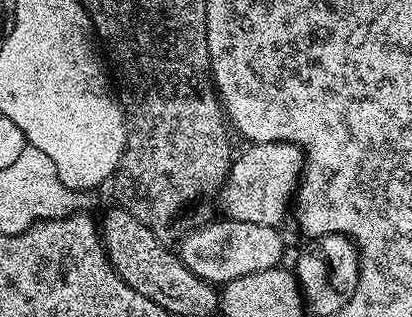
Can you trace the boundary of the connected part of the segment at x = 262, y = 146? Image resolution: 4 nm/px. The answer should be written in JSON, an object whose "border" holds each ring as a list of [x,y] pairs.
{"border":[[[252,143],[243,151],[234,156],[231,171],[227,175],[227,182],[221,188],[223,199],[222,214],[228,219],[237,221],[253,221],[253,225],[269,225],[279,227],[282,219],[289,215],[289,208],[293,203],[293,196],[303,177],[305,156],[303,148],[296,143]]]}

